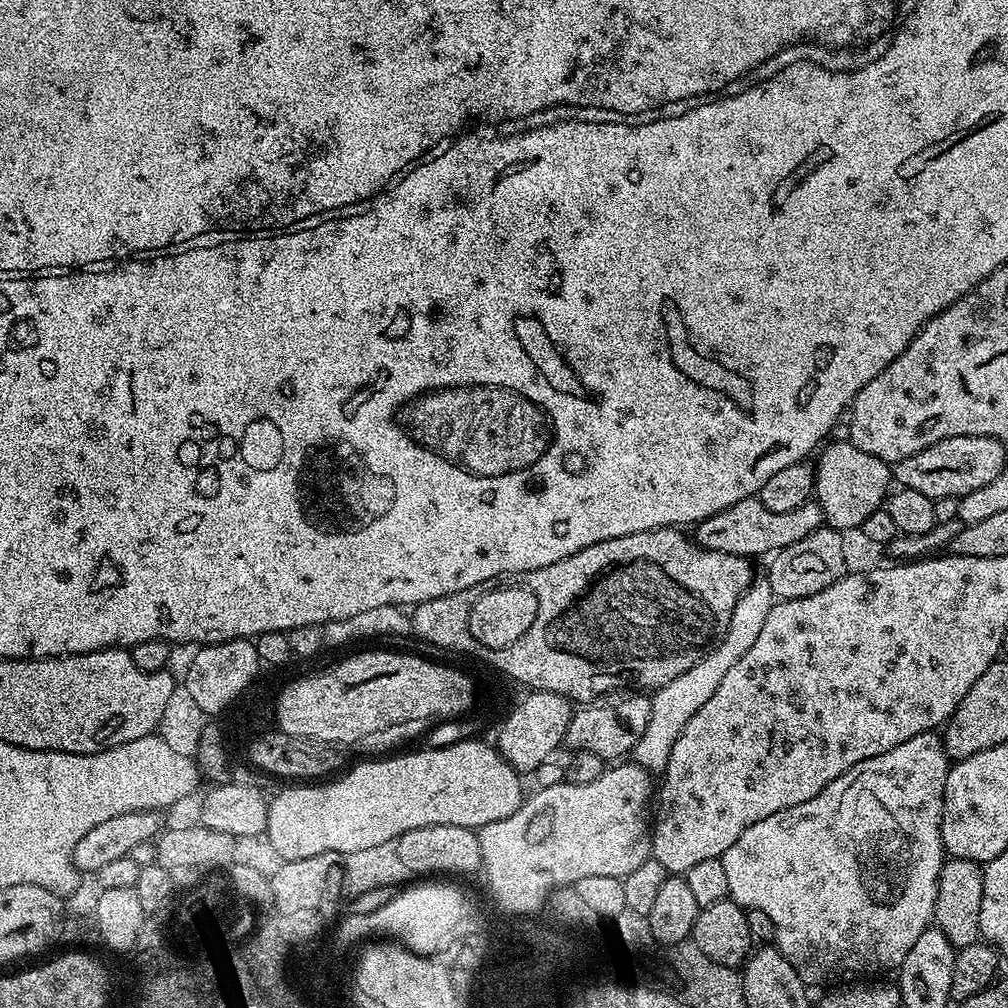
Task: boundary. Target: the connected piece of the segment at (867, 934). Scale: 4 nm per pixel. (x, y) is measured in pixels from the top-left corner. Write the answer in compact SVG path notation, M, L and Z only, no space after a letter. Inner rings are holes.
M935 731L914 734L902 746L894 746L894 750L886 750L886 754L874 754L874 758L866 758L846 774L834 778L826 787L814 794L810 802L798 802L798 806L790 806L786 810L778 810L778 814L770 814L770 818L762 818L762 822L754 822L750 830L730 846L720 857L722 867L726 869L726 886L728 895L739 908L745 910L753 908L762 910L774 921L776 938L774 944L790 962L790 966L797 971L798 978L804 985L828 984L840 982L843 976L848 978L872 978L875 972L888 972L899 969L902 958L914 942L918 942L920 935L930 927L936 915L936 899L940 885L940 871L944 868L946 853L942 842L942 802L944 801L944 787L950 761L944 753L943 739Z

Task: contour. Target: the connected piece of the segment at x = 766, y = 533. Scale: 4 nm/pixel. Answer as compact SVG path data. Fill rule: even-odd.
M758 498L739 500L726 510L701 520L694 528L694 539L697 544L710 550L718 550L735 556L767 557L783 550L786 546L794 546L794 542L802 542L825 527L822 506L815 498L802 502L802 506L794 506L794 510L766 510Z

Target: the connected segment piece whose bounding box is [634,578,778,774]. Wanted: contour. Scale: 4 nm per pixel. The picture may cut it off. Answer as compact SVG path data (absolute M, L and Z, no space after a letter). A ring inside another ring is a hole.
M767 578L753 579L751 586L742 594L738 606L734 606L728 633L719 643L709 648L702 659L694 662L694 666L690 666L686 674L678 674L674 682L655 689L651 697L650 722L646 722L646 730L642 738L638 738L634 749L635 763L640 764L652 774L663 773L666 762L670 758L670 750L674 750L674 742L678 742L678 734L682 734L686 722L690 722L690 718L698 714L698 709L704 703L710 702L714 690L718 690L722 678L726 678L726 670L730 670L730 666L734 666L734 662L738 662L738 658L742 658L742 654L746 654L746 650L754 646L754 641L758 639L758 634L762 631L762 625L766 623L766 614L770 614L770 610L777 602L774 590L770 590L770 582Z

